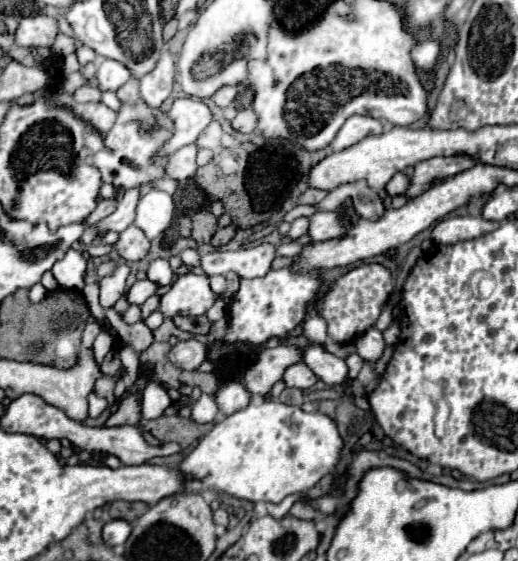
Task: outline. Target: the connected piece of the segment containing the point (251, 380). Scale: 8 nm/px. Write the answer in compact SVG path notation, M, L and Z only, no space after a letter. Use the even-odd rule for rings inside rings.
M278 345L274 349L262 349L254 363L242 373L242 383L252 397L264 397L270 393L272 385L282 379L288 365L300 361L300 349Z

